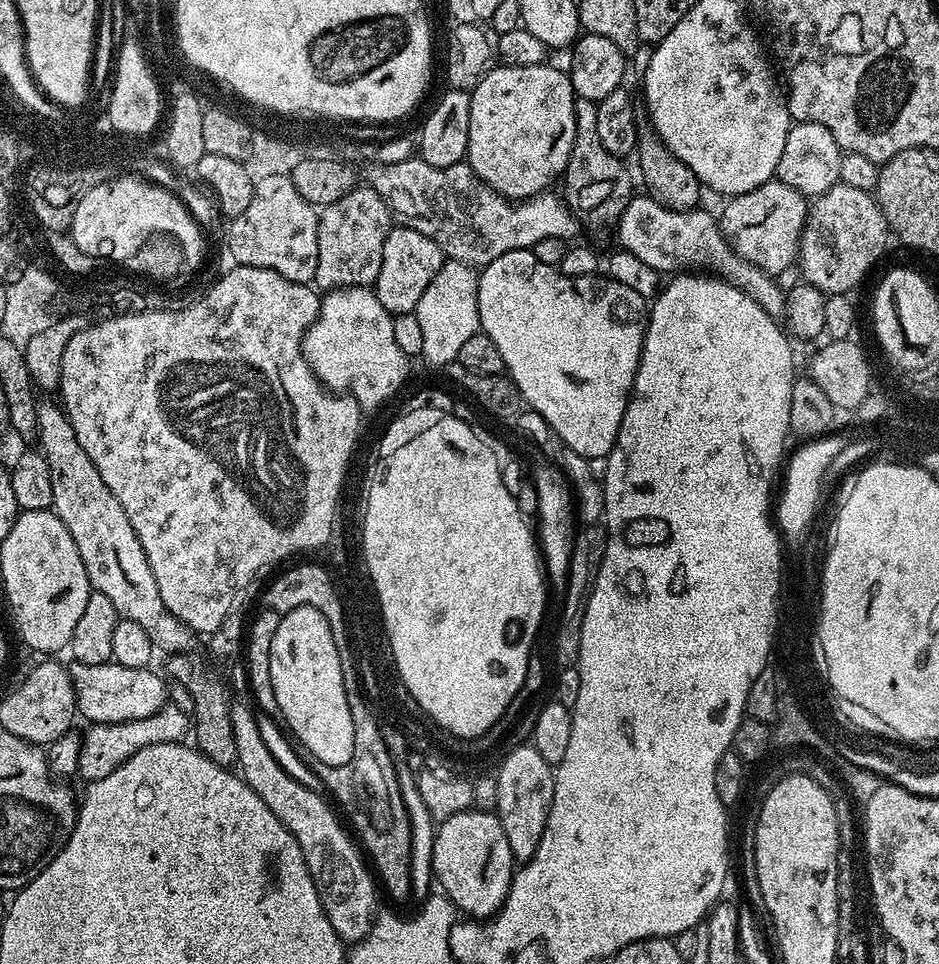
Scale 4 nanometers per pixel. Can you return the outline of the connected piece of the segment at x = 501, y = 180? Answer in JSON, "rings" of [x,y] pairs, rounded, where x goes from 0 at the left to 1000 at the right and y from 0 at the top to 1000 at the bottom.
{"rings":[[[587,65],[569,68],[529,68],[502,92],[501,99],[501,139],[498,140],[498,160],[496,168],[527,199],[540,207],[559,207],[572,203],[574,199],[585,198],[588,190],[595,188],[604,176],[613,139],[616,101],[609,92],[609,81],[604,74],[595,75],[587,71]]]}

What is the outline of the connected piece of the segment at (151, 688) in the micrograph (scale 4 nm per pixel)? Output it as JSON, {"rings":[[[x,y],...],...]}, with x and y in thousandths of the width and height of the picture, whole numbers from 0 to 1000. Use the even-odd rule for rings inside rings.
{"rings":[[[82,689],[75,693],[77,711],[81,717],[81,737],[86,744],[94,746],[95,752],[125,751],[143,749],[147,745],[160,745],[180,729],[180,711],[176,702],[162,697],[161,692],[140,693],[114,689]]]}

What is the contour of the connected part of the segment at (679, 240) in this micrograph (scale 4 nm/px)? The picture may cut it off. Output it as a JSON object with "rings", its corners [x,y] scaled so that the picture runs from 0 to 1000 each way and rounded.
{"rings":[[[688,201],[674,202],[660,227],[654,232],[656,249],[660,252],[657,254],[704,284],[724,284],[729,280],[749,280],[751,283],[761,284],[777,297],[803,309],[803,313],[807,313],[807,317],[812,317],[816,326],[820,326],[829,334],[834,333],[837,303],[834,298],[831,300],[832,291],[816,280],[803,276],[803,272],[794,272],[794,268],[784,262],[768,241],[764,225],[748,217],[749,215],[742,214],[734,220],[714,218],[709,214],[701,214],[701,210],[696,210]]]}

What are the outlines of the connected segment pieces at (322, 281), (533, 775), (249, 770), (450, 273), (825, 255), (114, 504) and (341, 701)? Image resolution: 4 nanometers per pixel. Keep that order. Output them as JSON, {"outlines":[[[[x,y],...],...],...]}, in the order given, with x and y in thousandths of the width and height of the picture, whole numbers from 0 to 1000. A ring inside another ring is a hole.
{"outlines":[[[[380,193],[360,205],[360,210],[340,217],[339,223],[341,230],[335,298],[353,301],[399,296],[403,280],[407,280],[407,255],[420,235],[411,210],[407,210],[405,202],[396,195]]],[[[570,774],[550,776],[532,793],[532,801],[527,802],[530,815],[530,832],[526,839],[535,853],[535,861],[539,861],[539,873],[543,873],[546,893],[563,892],[573,882],[573,873],[577,873],[577,861],[581,861],[584,837],[590,828],[589,794],[573,782]]],[[[255,728],[247,731],[247,757],[251,775],[250,796],[253,798],[255,805],[266,815],[266,820],[271,820],[271,824],[275,824],[275,828],[279,828],[279,832],[283,832],[283,836],[292,840],[292,849],[296,849],[296,853],[300,853],[300,857],[305,857],[305,861],[313,865],[326,890],[326,899],[330,902],[330,911],[339,923],[339,932],[347,944],[347,952],[351,952],[351,961],[356,961],[356,965],[367,980],[374,981],[387,975],[396,963],[397,953],[403,946],[401,914],[380,872],[378,870],[375,872],[371,868],[372,860],[370,858],[366,860],[362,856],[363,848],[361,845],[358,848],[354,843],[355,835],[353,833],[349,835],[334,818],[323,817],[294,789],[293,782],[285,777],[285,772],[277,760],[277,751],[273,748],[274,740],[269,739]]],[[[474,269],[471,280],[462,288],[462,293],[458,293],[458,297],[454,297],[454,305],[449,305],[449,309],[445,309],[445,317],[442,325],[445,335],[449,341],[449,363],[447,369],[456,378],[469,382],[472,378],[481,378],[485,374],[488,363],[492,363],[492,358],[499,351],[505,351],[507,344],[512,343],[511,327],[509,326],[509,293],[511,287],[508,279],[501,274],[493,274],[487,270]]],[[[897,190],[887,192],[863,213],[859,230],[856,231],[855,243],[852,244],[851,263],[849,266],[855,291],[867,296],[880,305],[903,305],[920,290],[920,285],[933,274],[933,269],[941,261],[941,256],[948,250],[946,231],[939,222],[929,199],[909,197],[909,193]]],[[[44,414],[38,424],[40,467],[49,475],[58,500],[54,530],[60,532],[66,546],[75,550],[75,558],[79,558],[79,566],[83,566],[83,575],[87,575],[87,587],[92,587],[97,613],[113,616],[129,641],[147,645],[147,649],[155,654],[163,673],[170,675],[171,672],[175,678],[204,676],[210,657],[177,633],[173,616],[168,616],[168,604],[164,604],[164,591],[160,591],[155,571],[151,571],[151,562],[147,562],[134,529],[130,529],[126,517],[117,512],[117,504],[109,500],[109,492],[104,492],[104,483],[96,479],[96,471],[87,467],[87,459],[83,459],[83,450],[79,450],[79,442],[75,442],[67,422]]],[[[317,629],[299,638],[292,667],[288,669],[288,707],[292,707],[297,746],[307,750],[306,758],[317,761],[322,774],[326,774],[339,790],[357,797],[367,796],[377,782],[377,750],[351,646],[339,632]]]]}

